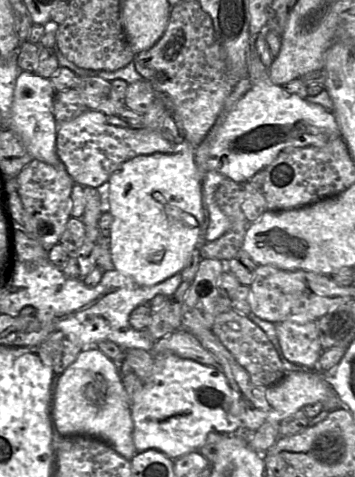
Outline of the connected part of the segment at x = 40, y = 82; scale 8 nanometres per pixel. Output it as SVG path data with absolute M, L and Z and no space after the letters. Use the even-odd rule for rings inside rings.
M20 72L14 87L12 106L5 120L5 128L17 135L32 159L63 166L56 152L58 124L52 109L54 92L49 79L33 72Z

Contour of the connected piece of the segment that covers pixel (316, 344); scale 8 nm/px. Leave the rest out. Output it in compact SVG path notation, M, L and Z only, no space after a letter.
M315 321L275 323L275 331L284 357L303 369L316 370L322 348Z

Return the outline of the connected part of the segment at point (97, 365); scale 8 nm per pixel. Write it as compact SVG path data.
M97 347L84 348L59 375L51 407L53 428L62 437L85 435L109 444L117 453L131 460L137 452L133 443L130 402L117 368Z

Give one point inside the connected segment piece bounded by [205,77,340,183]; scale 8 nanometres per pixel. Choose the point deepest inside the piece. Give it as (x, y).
(267, 120)

